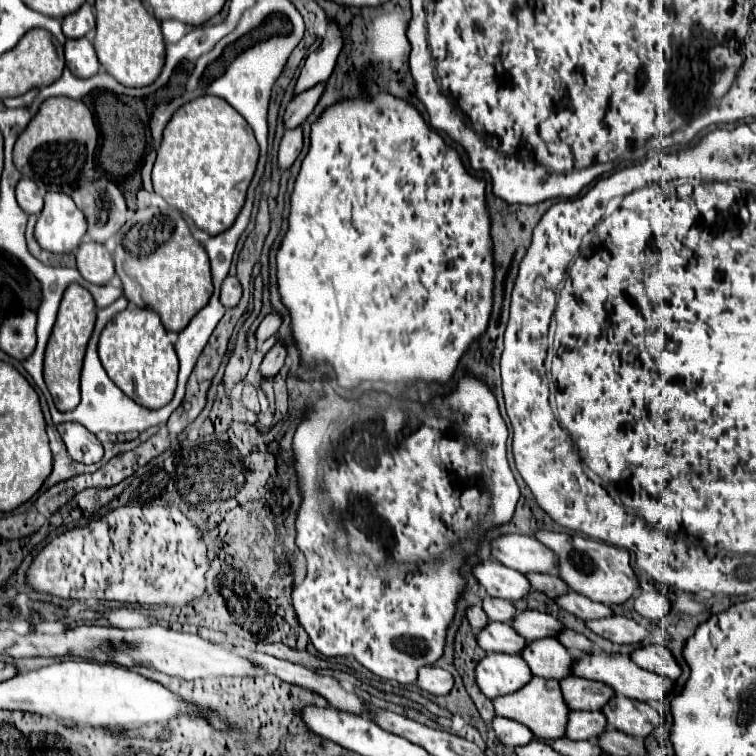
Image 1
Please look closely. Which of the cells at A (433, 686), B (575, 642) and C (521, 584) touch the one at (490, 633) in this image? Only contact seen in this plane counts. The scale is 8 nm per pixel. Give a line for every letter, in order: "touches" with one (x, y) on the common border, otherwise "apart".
A: apart
B: apart
C: apart

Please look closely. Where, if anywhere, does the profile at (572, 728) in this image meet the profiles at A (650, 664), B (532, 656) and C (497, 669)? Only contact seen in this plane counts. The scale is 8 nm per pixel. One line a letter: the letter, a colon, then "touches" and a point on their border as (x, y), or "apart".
A: apart
B: apart
C: apart

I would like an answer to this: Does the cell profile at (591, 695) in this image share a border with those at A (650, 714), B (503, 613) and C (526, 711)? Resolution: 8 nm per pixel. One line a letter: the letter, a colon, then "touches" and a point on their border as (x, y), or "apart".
A: touches (607, 702)
B: apart
C: touches (562, 696)

